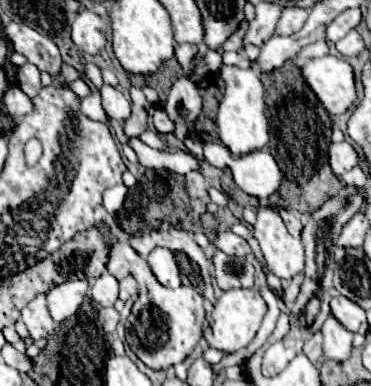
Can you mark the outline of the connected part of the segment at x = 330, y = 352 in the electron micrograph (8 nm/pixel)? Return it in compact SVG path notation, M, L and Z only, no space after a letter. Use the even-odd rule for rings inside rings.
M332 315L324 321L322 327L322 335L324 335L324 357L332 359L336 363L342 363L346 359L350 359L352 353L352 333L346 331Z

